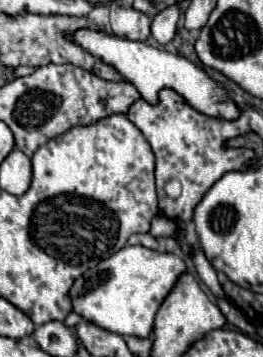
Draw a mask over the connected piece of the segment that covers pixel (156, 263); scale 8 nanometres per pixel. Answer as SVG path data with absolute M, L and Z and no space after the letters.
M125 246L75 280L69 292L73 298L73 310L85 320L91 320L115 334L147 338L163 298L167 298L179 274L187 268L187 262L173 252L147 250L145 246Z

